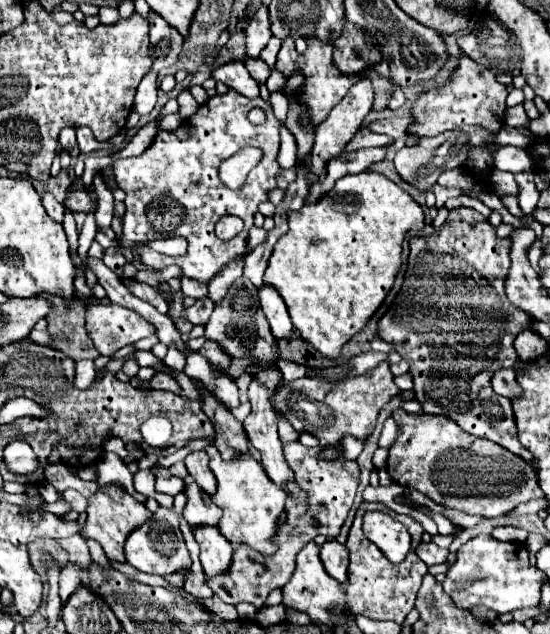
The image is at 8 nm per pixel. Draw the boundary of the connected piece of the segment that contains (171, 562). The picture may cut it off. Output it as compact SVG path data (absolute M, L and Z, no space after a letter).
M178 494L174 498L174 510L160 508L158 510L158 522L146 522L144 526L136 528L128 540L126 540L126 562L134 566L140 572L156 574L156 576L168 576L180 570L190 568L190 554L186 550L186 542L182 538L182 532L178 528L178 514L182 512L182 506L186 504L186 496Z

